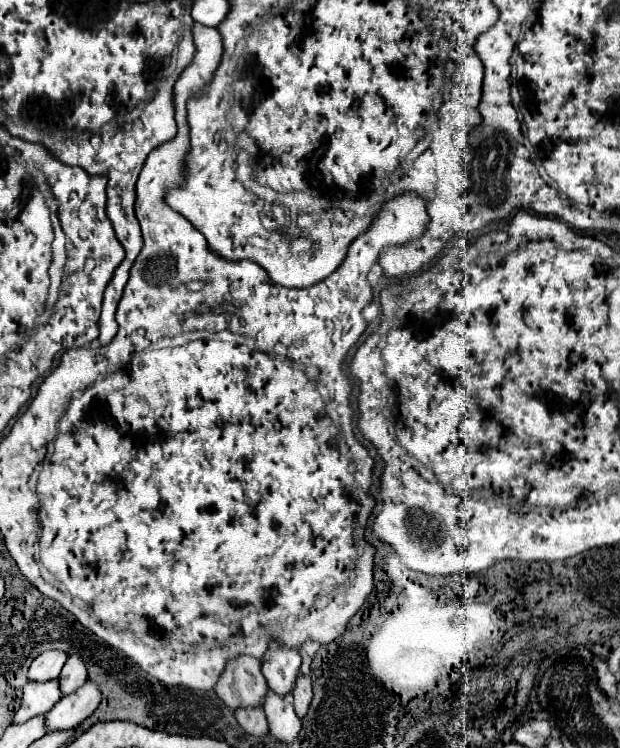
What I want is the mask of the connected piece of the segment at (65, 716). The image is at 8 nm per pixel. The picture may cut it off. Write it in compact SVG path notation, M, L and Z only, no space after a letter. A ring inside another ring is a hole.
M86 681L72 697L62 697L46 713L46 731L68 731L78 727L100 705L100 691L92 681Z

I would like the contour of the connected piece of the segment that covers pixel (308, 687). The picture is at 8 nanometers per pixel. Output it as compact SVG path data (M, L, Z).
M300 675L300 681L296 681L296 693L292 693L292 697L294 697L296 715L300 719L304 719L306 713L308 713L310 701L312 701L312 681L310 681L310 677Z

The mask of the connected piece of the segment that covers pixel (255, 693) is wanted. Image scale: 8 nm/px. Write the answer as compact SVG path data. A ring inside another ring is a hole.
M236 657L220 675L216 685L218 697L232 711L240 707L262 707L268 693L266 679L254 657Z

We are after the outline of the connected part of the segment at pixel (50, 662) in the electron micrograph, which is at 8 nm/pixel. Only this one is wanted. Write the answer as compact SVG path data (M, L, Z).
M46 651L42 655L38 655L28 671L28 679L30 681L52 681L58 679L64 663L66 663L68 655L62 651Z

